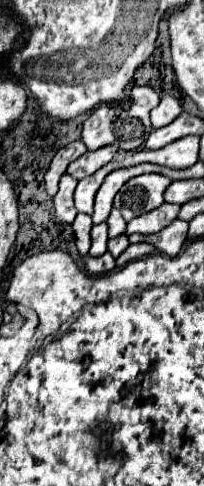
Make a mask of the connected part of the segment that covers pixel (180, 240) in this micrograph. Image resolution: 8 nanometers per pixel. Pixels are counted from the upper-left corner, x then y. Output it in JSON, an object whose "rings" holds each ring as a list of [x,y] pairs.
{"rings":[[[175,219],[169,227],[155,235],[129,235],[129,243],[151,243],[167,257],[175,257],[183,243],[187,241],[187,223],[181,219]]]}

